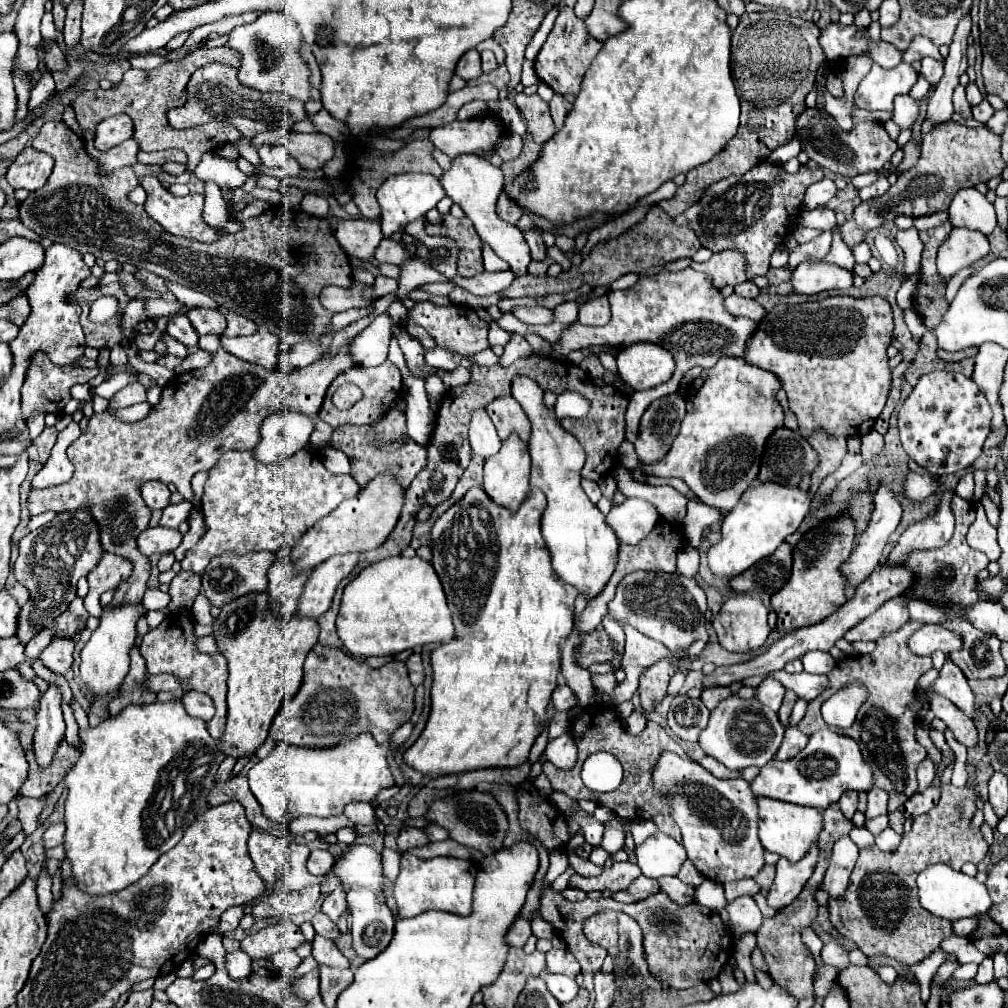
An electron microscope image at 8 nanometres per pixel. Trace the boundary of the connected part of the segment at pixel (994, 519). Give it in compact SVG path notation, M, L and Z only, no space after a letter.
M984 495L981 498L980 503L985 509L988 521L991 523L991 525L997 528L1000 518L1000 510L987 495Z

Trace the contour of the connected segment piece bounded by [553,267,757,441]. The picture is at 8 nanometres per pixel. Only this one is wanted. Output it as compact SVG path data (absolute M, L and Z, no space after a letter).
M691 267L669 273L661 271L653 277L639 277L639 281L625 291L609 291L611 303L611 321L603 327L587 327L575 323L571 329L563 331L561 339L553 345L553 351L559 355L569 355L575 349L587 349L593 345L611 345L611 347L627 347L639 341L651 341L663 345L673 353L677 361L675 381L661 383L653 389L635 391L629 397L627 409L627 439L635 441L637 427L643 411L659 397L671 395L677 391L685 371L699 365L703 369L713 367L719 357L743 357L747 349L747 341L757 329L757 323L745 317L733 317L725 305L721 291L713 285L711 275L697 273Z

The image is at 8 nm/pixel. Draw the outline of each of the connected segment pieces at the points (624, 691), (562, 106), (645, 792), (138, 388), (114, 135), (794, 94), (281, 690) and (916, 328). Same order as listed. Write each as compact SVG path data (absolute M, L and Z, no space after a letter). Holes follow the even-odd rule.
M623 625L627 643L625 643L625 655L621 661L621 667L627 673L627 679L613 691L613 701L627 701L631 699L633 691L637 689L637 681L639 675L651 667L653 663L667 659L675 669L681 667L681 663L685 659L689 659L689 651L687 649L677 649L677 651L669 651L665 645L651 641L647 637L643 637L637 629L631 629L629 625Z
M553 95L553 99L549 101L549 107L551 107L551 117L555 121L555 129L561 129L563 127L563 119L567 115L567 111L571 109L571 103L563 97L563 95Z
M597 701L589 707L585 707L583 711L579 711L571 725L569 725L569 735L577 741L577 747L579 747L579 761L575 765L575 769L571 771L563 771L563 769L557 769L551 761L545 761L543 763L543 773L547 775L547 779L551 781L551 787L555 791L565 791L567 795L571 795L573 799L593 799L597 805L603 805L607 809L611 809L613 815L621 817L621 819L649 819L657 825L657 829L665 835L671 835L675 841L681 839L681 831L677 827L677 823L673 821L671 817L671 799L661 791L657 791L653 787L653 781L651 781L651 775L653 775L653 769L659 761L659 757L663 755L663 751L673 751L681 757L687 757L685 751L665 733L665 729L655 723L655 721L649 721L647 727L639 733L639 735L631 735L621 719L617 717L617 711L613 705L597 705ZM597 751L607 751L611 755L615 755L619 759L619 763L623 765L623 781L621 785L613 791L613 793L595 793L591 789L587 789L581 781L581 765L583 765L583 759L587 759L591 753L597 753Z
M131 383L127 387L123 387L113 399L109 399L109 409L121 409L121 407L129 407L135 403L145 401L145 387L141 383Z
M115 115L115 117L107 117L99 123L97 127L97 135L95 135L95 149L97 151L107 151L115 145L119 145L121 141L133 137L133 121L129 115Z
M785 11L743 13L731 37L731 69L733 83L741 99L741 125L737 135L709 163L703 163L687 173L685 185L677 197L661 201L659 207L677 217L691 207L703 191L729 175L745 175L751 167L765 161L777 147L795 137L795 121L805 109L805 97L815 85L817 69L823 65L823 49L819 49L819 27L813 21L791 17Z
M251 593L221 607L219 617L213 621L213 637L219 653L227 661L227 725L223 737L217 741L217 749L225 757L239 761L255 755L255 751L263 745L281 703L293 697L295 689L299 689L299 681L303 681L305 657L319 637L319 623L297 615L291 617L291 621L277 619L267 609L267 593Z
M903 309L903 319L905 319L905 323L907 323L907 327L909 327L909 331L911 331L913 335L923 337L923 333L925 333L925 325L923 325L921 317L919 317L913 309Z

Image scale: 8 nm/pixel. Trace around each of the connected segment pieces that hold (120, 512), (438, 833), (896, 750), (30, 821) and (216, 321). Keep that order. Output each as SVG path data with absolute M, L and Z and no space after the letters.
M349 345L337 357L315 361L309 367L295 369L291 375L283 375L279 369L267 371L259 369L259 365L247 365L225 349L215 351L207 367L171 379L161 393L161 401L151 407L145 419L125 423L109 411L93 415L79 439L67 447L67 457L75 465L71 481L47 489L31 489L29 513L75 513L77 509L87 509L101 527L103 551L125 557L133 565L131 577L115 589L113 605L139 603L149 579L149 559L139 553L137 535L147 529L151 517L139 487L145 481L173 483L191 501L191 477L197 471L209 471L225 451L249 451L255 447L259 425L265 417L285 409L317 413L331 381L353 367L347 351Z
M434 823L428 825L425 828L425 831L427 833L427 836L429 837L430 842L443 841L449 838L448 831L445 828L440 827Z
M911 621L899 633L891 633L891 637L883 637L883 641L877 641L877 649L869 655L857 655L847 657L845 661L837 663L835 669L829 673L829 687L809 703L805 717L797 723L797 729L805 735L813 735L821 729L825 729L825 721L821 717L821 705L839 689L847 687L851 681L859 681L867 689L867 699L861 705L855 723L845 731L845 735L853 737L865 757L865 761L871 765L875 773L875 787L881 787L889 793L889 811L899 809L915 791L917 791L917 765L925 759L927 751L917 743L915 739L915 715L909 711L909 703L915 699L917 691L917 679L933 667L931 657L919 657L915 655L907 641L915 633L915 629L921 629L925 623Z
M17 797L17 807L19 807L19 819L23 823L23 833L31 835L37 825L35 819L39 817L41 809L43 809L43 799L27 799L27 797Z
M191 309L187 313L187 319L191 321L193 329L199 333L199 335L223 335L225 327L227 327L227 321L225 317L217 311L217 309Z

